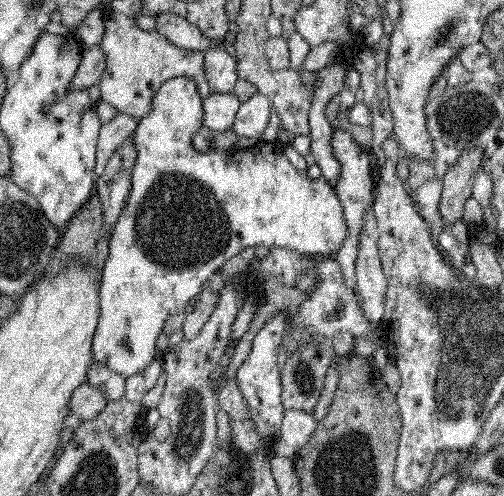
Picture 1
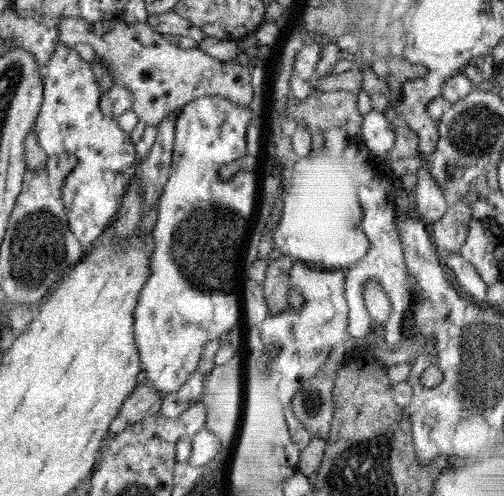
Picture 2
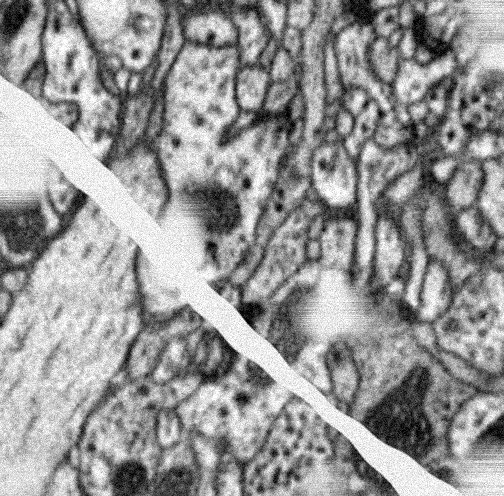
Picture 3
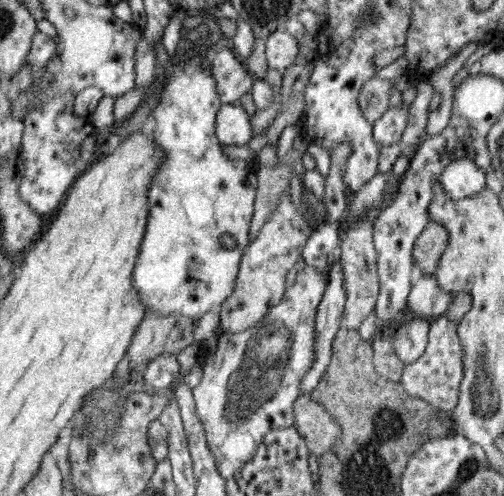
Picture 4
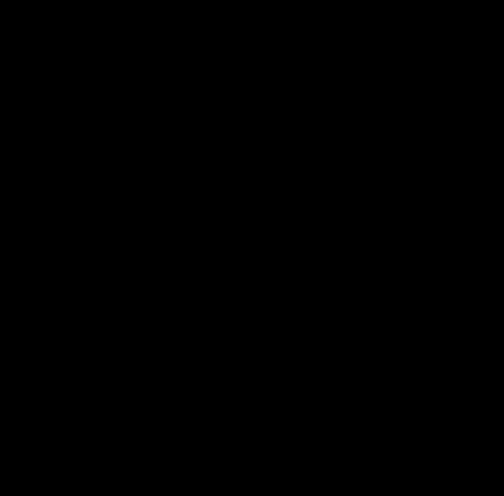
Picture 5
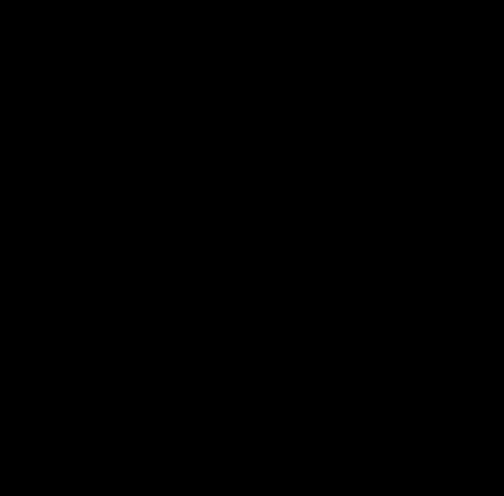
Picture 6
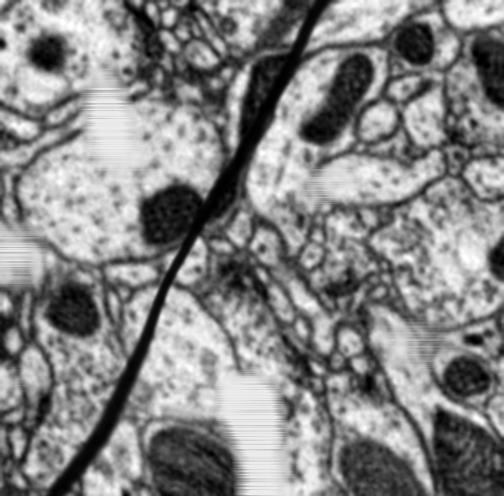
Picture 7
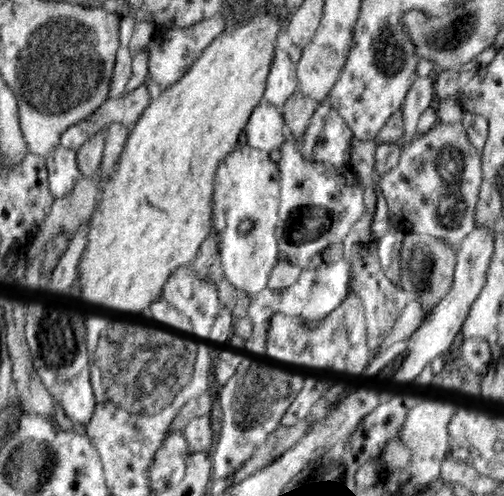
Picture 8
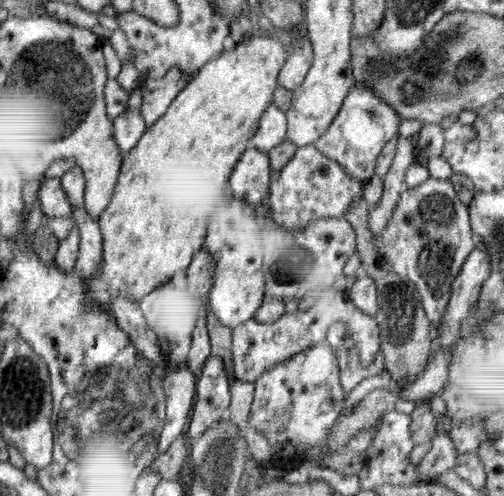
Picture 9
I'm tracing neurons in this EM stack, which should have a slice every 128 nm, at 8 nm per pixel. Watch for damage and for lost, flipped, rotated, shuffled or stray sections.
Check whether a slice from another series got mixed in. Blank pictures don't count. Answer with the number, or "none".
7

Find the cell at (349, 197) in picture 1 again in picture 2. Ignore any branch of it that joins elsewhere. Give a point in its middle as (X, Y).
(386, 264)

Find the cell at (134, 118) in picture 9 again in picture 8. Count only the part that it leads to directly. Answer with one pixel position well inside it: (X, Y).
(128, 110)

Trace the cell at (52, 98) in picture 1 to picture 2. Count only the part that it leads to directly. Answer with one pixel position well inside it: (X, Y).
(71, 124)

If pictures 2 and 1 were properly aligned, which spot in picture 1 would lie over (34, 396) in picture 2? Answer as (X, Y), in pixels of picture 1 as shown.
(9, 376)

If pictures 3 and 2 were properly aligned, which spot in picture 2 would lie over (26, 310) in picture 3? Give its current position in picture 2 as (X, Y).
(31, 341)

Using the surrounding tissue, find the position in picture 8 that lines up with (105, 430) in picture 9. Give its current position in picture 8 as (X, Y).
(145, 370)

